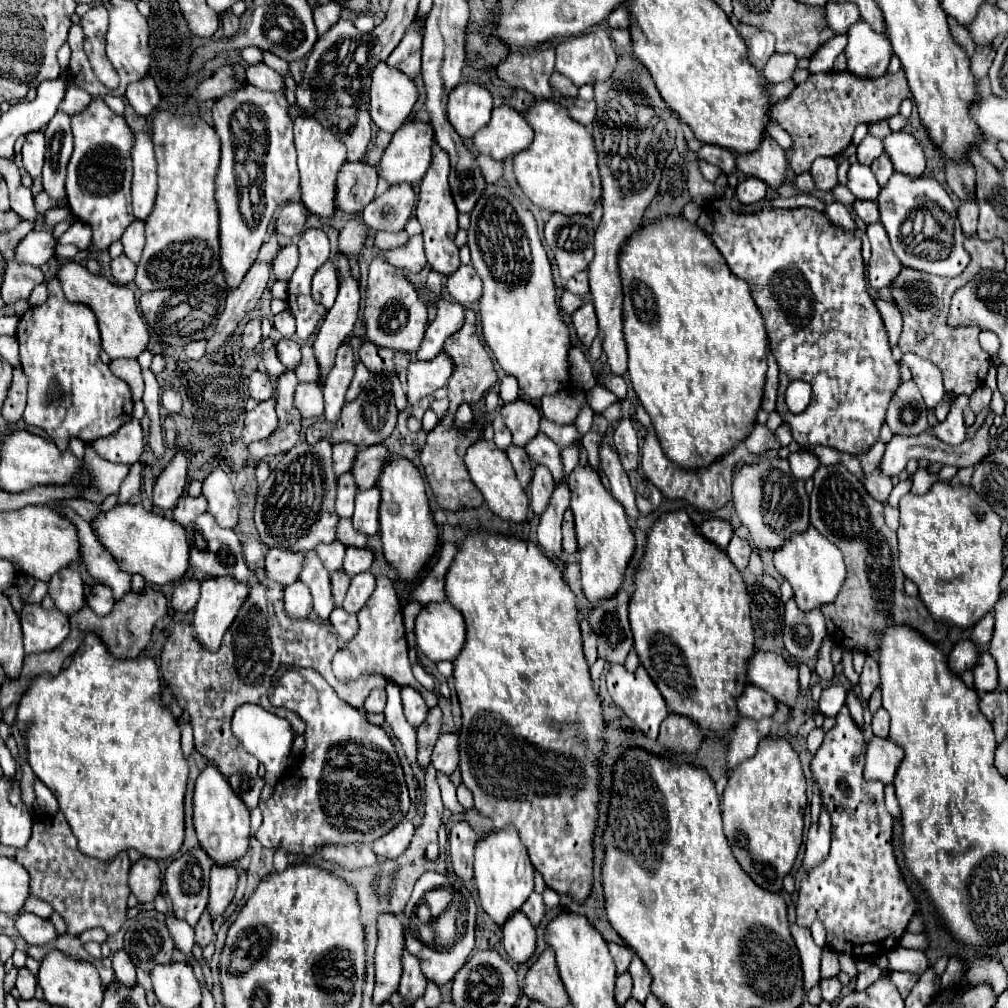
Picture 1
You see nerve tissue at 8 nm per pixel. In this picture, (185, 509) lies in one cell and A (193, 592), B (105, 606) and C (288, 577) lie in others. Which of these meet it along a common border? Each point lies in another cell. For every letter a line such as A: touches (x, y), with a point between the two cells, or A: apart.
A: apart
B: apart
C: apart

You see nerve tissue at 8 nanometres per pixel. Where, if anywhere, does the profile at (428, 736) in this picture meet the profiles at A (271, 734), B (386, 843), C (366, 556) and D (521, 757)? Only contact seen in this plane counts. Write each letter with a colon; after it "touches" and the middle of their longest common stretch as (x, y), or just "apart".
A: apart
B: apart
C: apart
D: apart

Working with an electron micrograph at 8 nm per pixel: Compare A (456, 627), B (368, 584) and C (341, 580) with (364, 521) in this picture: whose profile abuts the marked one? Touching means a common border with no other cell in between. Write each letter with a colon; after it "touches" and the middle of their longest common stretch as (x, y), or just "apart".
A: apart
B: apart
C: apart

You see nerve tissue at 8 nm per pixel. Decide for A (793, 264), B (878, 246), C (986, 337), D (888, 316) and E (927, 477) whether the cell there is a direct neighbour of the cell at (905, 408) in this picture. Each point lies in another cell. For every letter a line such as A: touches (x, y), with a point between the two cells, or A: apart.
A: touches (890, 401)
B: apart
C: apart
D: apart
E: apart

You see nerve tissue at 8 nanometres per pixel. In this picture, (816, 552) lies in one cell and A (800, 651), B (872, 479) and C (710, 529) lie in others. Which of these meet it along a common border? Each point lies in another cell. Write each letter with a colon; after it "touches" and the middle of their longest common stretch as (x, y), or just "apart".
A: touches (802, 609)
B: apart
C: apart

